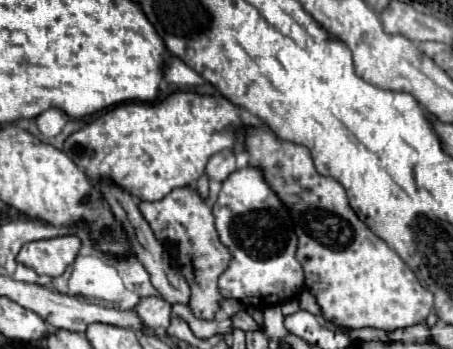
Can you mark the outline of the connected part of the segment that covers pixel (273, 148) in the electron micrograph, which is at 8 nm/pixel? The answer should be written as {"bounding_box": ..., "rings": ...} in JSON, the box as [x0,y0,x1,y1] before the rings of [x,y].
{"bounding_box":[246,127,434,331],"rings":[[[254,127],[246,137],[246,147],[252,155],[250,165],[264,169],[272,189],[292,209],[300,239],[298,261],[306,273],[306,287],[316,295],[328,321],[346,329],[376,327],[382,331],[426,321],[434,305],[432,293],[420,285],[414,271],[396,251],[356,217],[348,205],[344,187],[314,169],[306,147],[276,141],[274,135]]]}

